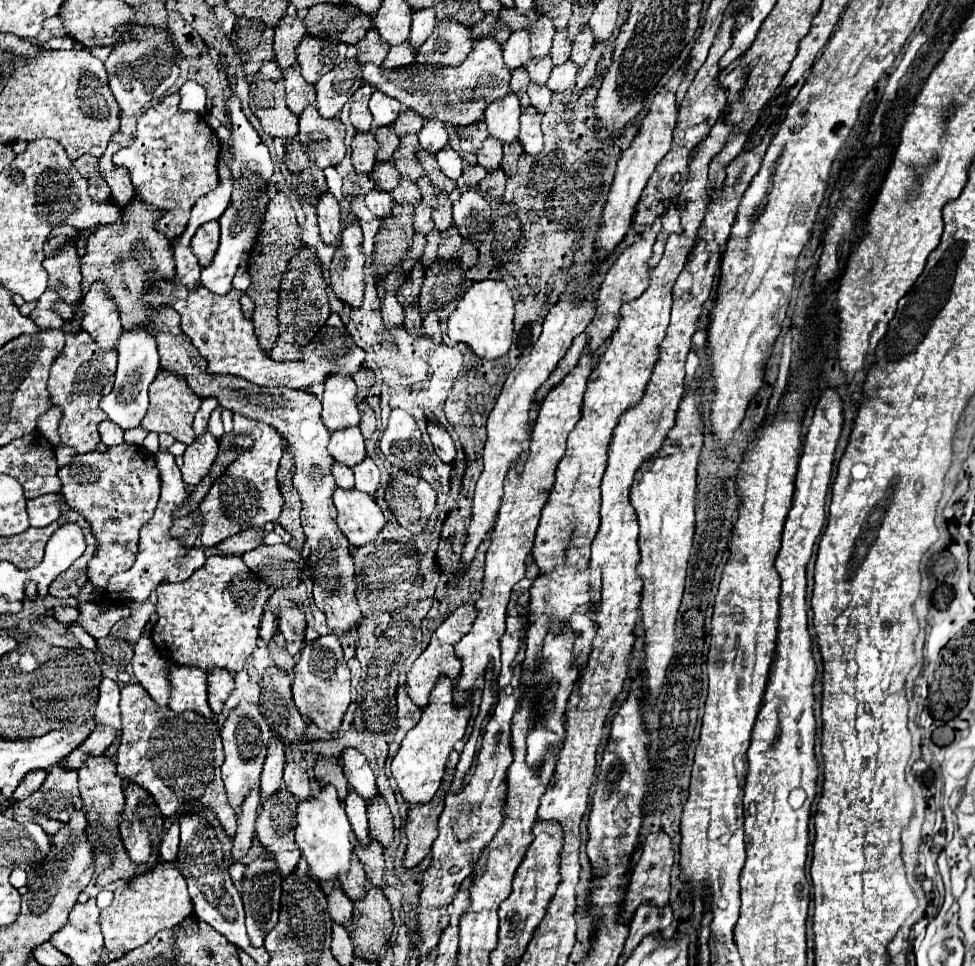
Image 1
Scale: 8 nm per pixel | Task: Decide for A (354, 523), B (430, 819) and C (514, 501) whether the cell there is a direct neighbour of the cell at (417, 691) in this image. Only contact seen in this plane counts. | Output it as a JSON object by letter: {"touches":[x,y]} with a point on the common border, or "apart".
{"A":"apart","B":"apart","C":{"touches":[462,637]}}

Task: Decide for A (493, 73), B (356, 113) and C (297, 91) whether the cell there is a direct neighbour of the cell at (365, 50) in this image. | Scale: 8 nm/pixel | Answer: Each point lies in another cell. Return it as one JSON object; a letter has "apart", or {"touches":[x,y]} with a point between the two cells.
{"A":{"touches":[372,63]},"B":"apart","C":"apart"}

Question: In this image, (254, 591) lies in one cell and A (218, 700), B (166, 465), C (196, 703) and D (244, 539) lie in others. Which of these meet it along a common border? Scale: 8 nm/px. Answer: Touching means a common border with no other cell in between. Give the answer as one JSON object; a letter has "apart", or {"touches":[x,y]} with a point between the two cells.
{"A":{"touches":[221,668]},"B":{"touches":[182,581]},"C":{"touches":[189,666]},"D":{"touches":[230,554]}}

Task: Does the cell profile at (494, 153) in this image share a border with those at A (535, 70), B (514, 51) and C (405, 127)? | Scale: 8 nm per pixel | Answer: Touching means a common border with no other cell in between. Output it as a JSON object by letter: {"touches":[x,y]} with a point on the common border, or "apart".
{"A":"apart","B":"apart","C":"apart"}

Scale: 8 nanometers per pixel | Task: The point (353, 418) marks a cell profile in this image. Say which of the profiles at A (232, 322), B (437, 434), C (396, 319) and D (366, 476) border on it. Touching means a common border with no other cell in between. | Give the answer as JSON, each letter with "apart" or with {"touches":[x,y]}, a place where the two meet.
{"A":{"touches":[338,373]},"B":"apart","C":"apart","D":"apart"}

